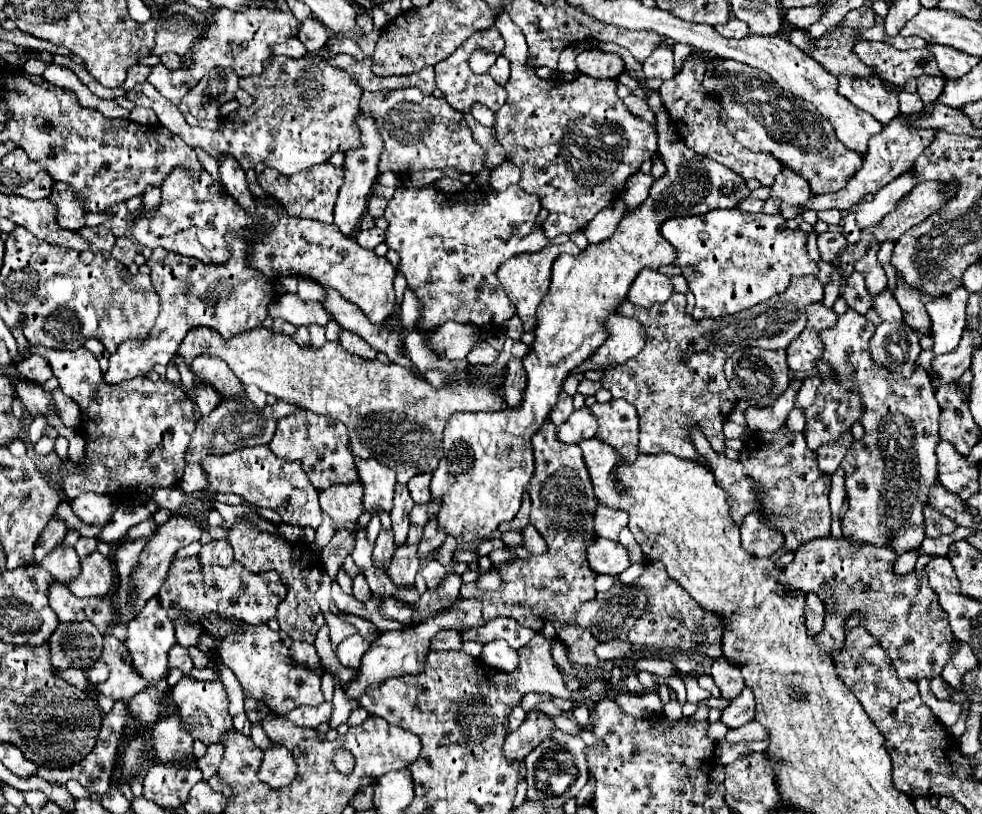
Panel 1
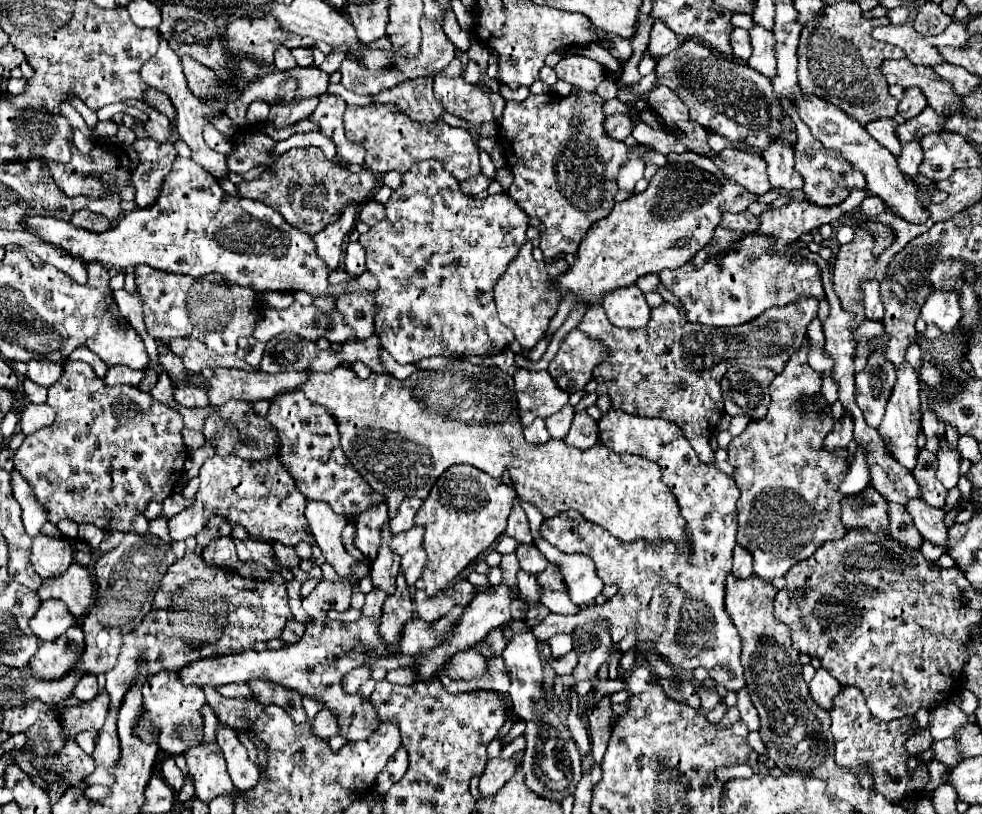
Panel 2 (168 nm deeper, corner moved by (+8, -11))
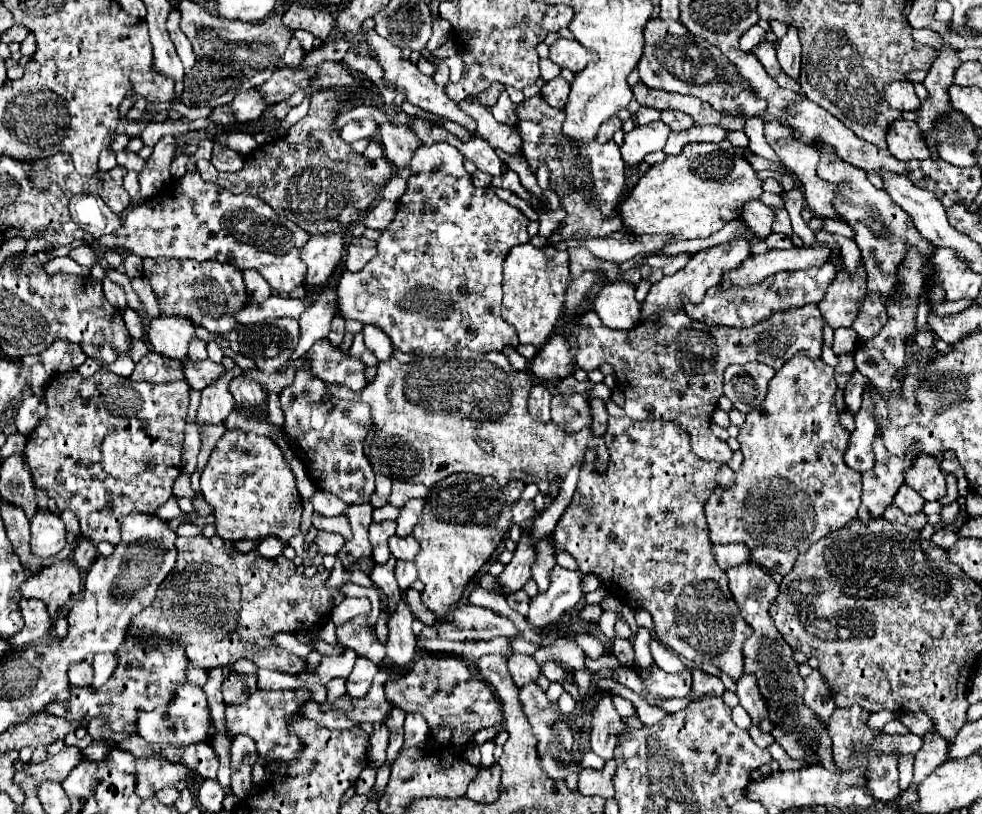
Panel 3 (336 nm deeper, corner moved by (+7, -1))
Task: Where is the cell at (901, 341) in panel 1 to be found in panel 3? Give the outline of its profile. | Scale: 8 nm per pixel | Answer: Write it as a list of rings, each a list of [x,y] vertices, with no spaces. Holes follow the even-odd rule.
[[[871,390],[865,392],[863,406],[855,414],[857,428],[849,438],[847,450],[843,452],[845,464],[849,468],[853,468],[855,472],[859,472],[859,474],[863,474],[867,470],[873,470],[873,464],[875,464],[875,454],[873,454],[871,444],[877,436],[877,426],[873,426],[873,416],[871,416],[873,402],[869,402],[869,398],[871,398]]]

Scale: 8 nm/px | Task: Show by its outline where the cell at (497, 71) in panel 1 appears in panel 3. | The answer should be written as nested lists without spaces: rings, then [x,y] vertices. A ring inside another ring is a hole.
[[[503,92],[497,100],[497,104],[491,108],[495,120],[503,122],[503,124],[509,124],[509,126],[515,126],[517,124],[517,116],[515,116],[515,104],[511,102],[509,94]]]

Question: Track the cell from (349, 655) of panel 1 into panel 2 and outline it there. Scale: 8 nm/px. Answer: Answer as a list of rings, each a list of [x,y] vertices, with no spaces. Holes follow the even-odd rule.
[[[360,666],[360,668],[354,668],[352,672],[348,672],[342,680],[342,688],[344,692],[348,694],[356,694],[358,688],[370,678],[370,668],[368,666]]]

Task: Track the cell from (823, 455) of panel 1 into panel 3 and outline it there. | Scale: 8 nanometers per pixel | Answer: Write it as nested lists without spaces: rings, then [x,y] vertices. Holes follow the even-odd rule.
[[[855,372],[847,386],[845,386],[845,404],[847,404],[847,410],[849,412],[857,412],[861,408],[861,402],[863,402],[863,392],[871,386],[869,378],[865,378],[861,372]]]

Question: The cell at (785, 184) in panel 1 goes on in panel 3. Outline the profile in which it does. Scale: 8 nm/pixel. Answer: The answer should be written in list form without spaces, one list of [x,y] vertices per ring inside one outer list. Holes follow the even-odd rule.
[[[789,26],[787,36],[781,40],[781,44],[777,48],[777,58],[779,58],[779,64],[781,64],[783,72],[789,74],[791,78],[799,80],[801,44],[799,44],[799,38],[797,38],[797,30],[793,30],[793,26]]]

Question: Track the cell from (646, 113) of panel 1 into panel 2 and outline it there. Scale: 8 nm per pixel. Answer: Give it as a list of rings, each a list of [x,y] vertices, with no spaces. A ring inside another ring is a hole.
[[[610,114],[604,122],[604,130],[616,140],[626,140],[632,134],[632,120],[626,114]]]

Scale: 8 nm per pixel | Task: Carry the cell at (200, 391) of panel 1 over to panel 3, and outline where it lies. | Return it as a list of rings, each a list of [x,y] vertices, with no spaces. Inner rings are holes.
[[[151,350],[135,364],[133,374],[129,376],[129,380],[139,382],[151,382],[151,384],[163,384],[163,382],[171,382],[171,380],[185,380],[185,376],[181,374],[181,362],[173,360],[173,358],[161,358],[161,354],[153,354]]]

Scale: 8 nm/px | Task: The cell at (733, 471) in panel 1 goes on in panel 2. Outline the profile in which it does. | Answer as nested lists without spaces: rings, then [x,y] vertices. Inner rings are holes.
[[[612,410],[608,414],[604,414],[598,422],[600,428],[600,438],[602,442],[612,448],[618,454],[636,454],[648,460],[654,460],[660,468],[662,468],[662,480],[664,484],[674,492],[678,504],[680,504],[680,512],[686,520],[686,532],[688,532],[688,540],[692,542],[692,554],[684,556],[676,550],[676,546],[672,542],[662,542],[662,544],[632,544],[632,542],[622,542],[616,536],[612,536],[608,530],[600,528],[598,524],[592,524],[590,520],[584,520],[580,514],[556,514],[548,520],[544,520],[542,524],[542,536],[554,544],[558,550],[562,552],[580,552],[586,554],[594,560],[596,564],[596,572],[598,576],[606,582],[618,584],[618,594],[614,598],[610,598],[606,604],[594,604],[594,606],[582,606],[578,614],[574,616],[556,616],[556,614],[548,614],[536,628],[532,628],[534,636],[540,640],[548,640],[554,634],[566,632],[570,634],[574,628],[582,628],[586,622],[590,620],[606,620],[610,624],[610,634],[614,644],[618,644],[628,632],[636,634],[636,642],[646,642],[650,644],[658,654],[666,656],[666,660],[676,666],[676,668],[706,668],[710,672],[710,676],[724,686],[726,690],[738,692],[740,688],[746,686],[744,682],[744,674],[742,674],[742,664],[740,664],[740,636],[736,632],[736,626],[732,624],[732,620],[726,616],[724,612],[724,580],[726,574],[732,568],[732,550],[736,546],[736,532],[738,532],[738,520],[736,520],[736,500],[738,500],[738,490],[732,488],[732,476],[722,474],[718,468],[714,466],[706,466],[704,462],[700,462],[696,450],[692,448],[692,444],[684,438],[682,430],[674,424],[668,422],[664,418],[644,418],[644,416],[636,416],[636,414],[628,414],[624,410]],[[660,616],[690,616],[686,618],[686,622],[680,622],[678,632],[682,636],[676,636],[674,646],[666,646],[660,650]]]

